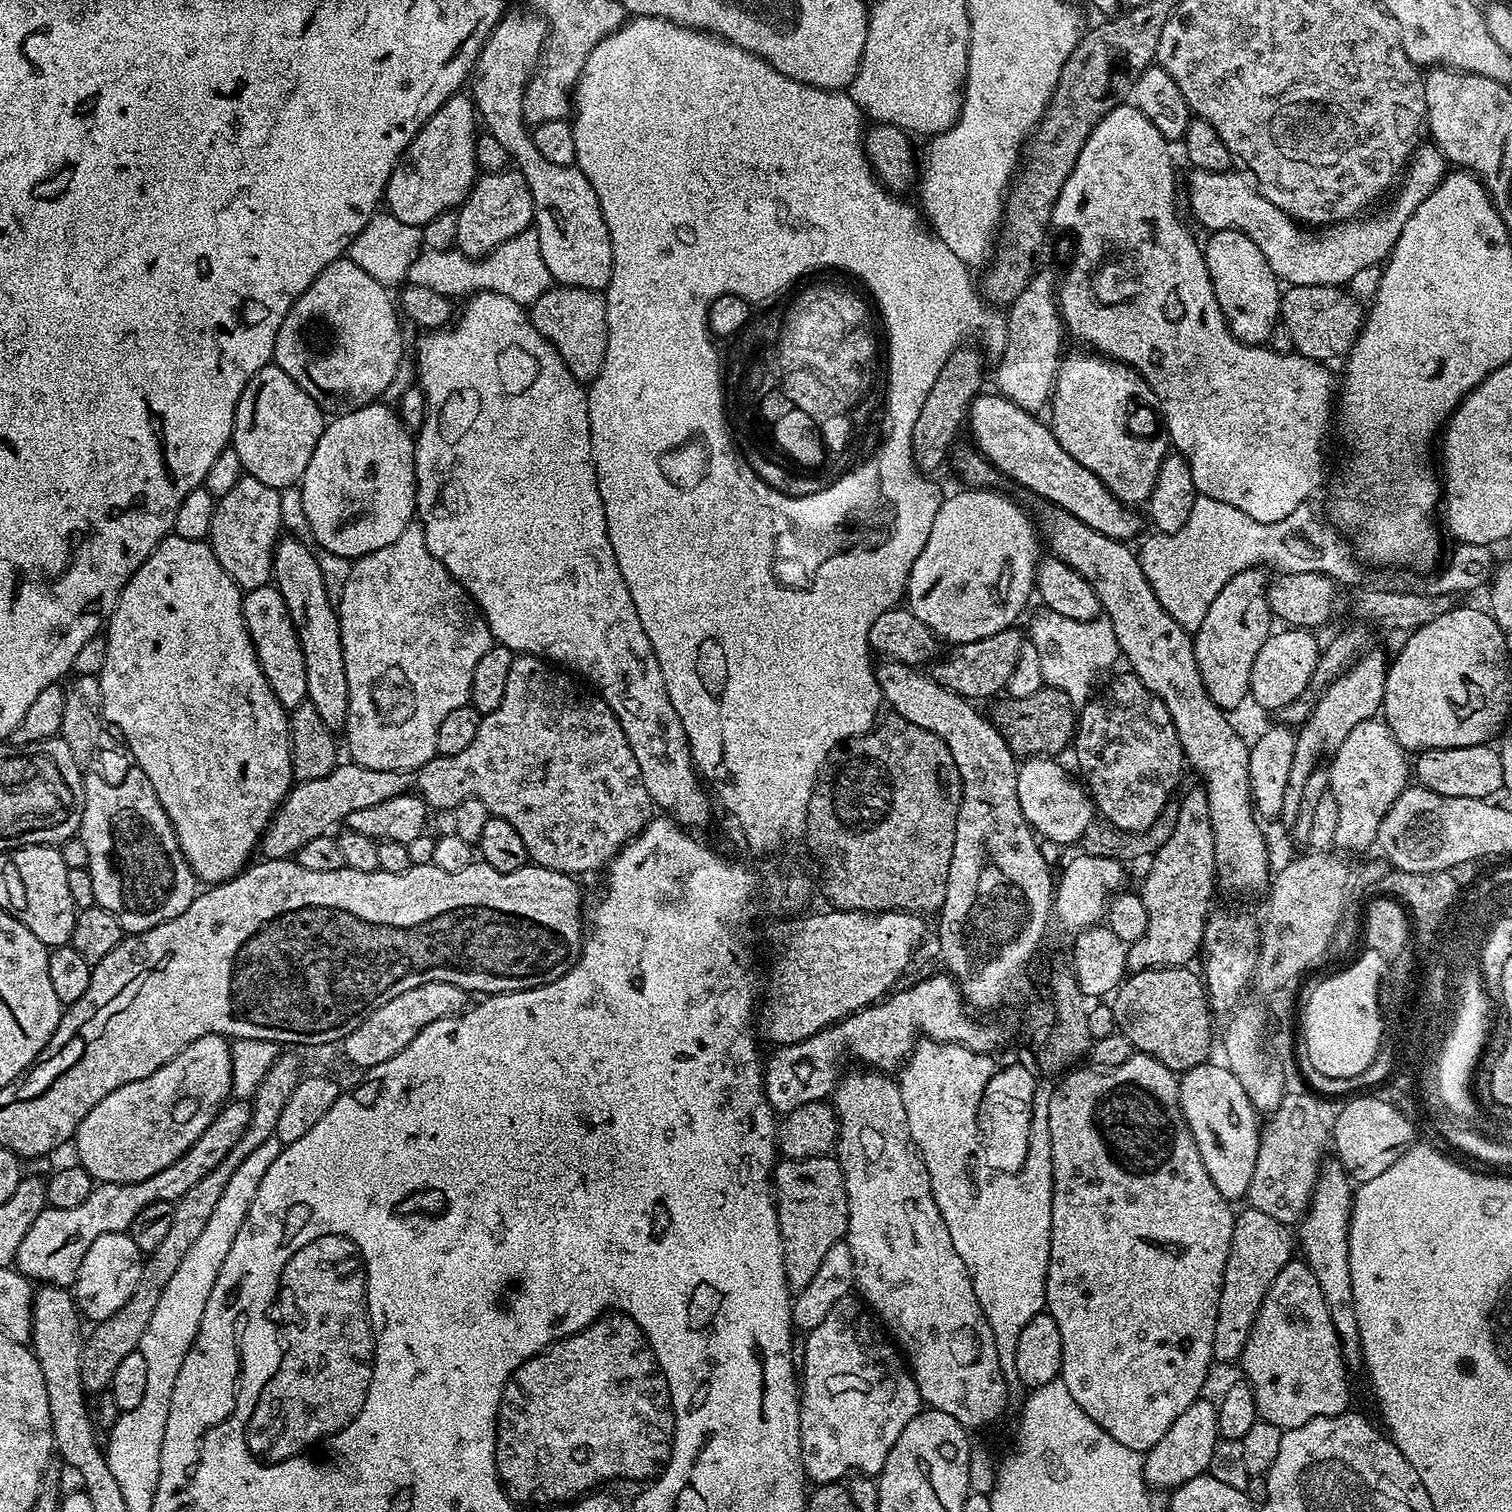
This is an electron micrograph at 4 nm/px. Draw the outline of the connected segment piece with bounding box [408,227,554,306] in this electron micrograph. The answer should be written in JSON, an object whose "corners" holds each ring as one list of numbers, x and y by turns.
{"corners":[[535,227,527,228,522,234,502,242,502,246,495,248,489,256,467,256,455,247,446,250,421,250,418,258,410,262,408,280,433,286,445,286,451,280,476,280,476,292,502,292,506,289,514,302,525,306,531,305,554,284,550,270,546,270]]}

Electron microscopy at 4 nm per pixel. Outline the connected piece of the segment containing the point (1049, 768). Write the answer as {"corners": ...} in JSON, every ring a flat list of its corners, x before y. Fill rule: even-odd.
{"corners":[[1032,756,1019,765,1018,798,1023,816,1032,830,1056,844,1076,843,1083,839,1086,830,1095,821,1095,804,1087,789,1050,756]]}

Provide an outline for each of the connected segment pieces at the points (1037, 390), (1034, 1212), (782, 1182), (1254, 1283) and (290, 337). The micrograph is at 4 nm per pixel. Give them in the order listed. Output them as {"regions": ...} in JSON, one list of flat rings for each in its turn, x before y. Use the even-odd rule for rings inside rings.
{"regions":[[[1037,271,1028,281,1026,290,1007,309,1008,345,998,357,996,384,999,395,1022,406,1022,410,1039,413,1040,407,1049,403,1056,382,1056,370,1060,366,1060,343,1066,340,1066,329,1060,319,1058,307,1058,280,1054,275]],[[921,1038,916,1041,916,1047,908,1055,898,1072,898,1083,902,1090,902,1106,906,1106,906,1122,910,1122,910,1134,912,1141,916,1143,916,1149,920,1151,920,1156,926,1162,926,1170,930,1174,930,1190,934,1190,934,1202,938,1202,938,1210,942,1214,942,1222,946,1222,946,1230,950,1230,950,1239,954,1242,954,1250,958,1250,958,1258,966,1262,966,1270,972,1279,974,1294,978,1294,978,1302,994,1330,994,1346,998,1346,998,1362,1000,1369,1004,1372,1005,1380,1009,1382,1018,1381,1018,1370,1014,1362,1014,1354,1018,1350,1018,1337,1022,1334,1022,1329,1030,1318,1034,1318,1038,1313,1045,1311,1046,1305,1044,1295,1046,1294,1046,1274,1048,1273,1048,1259,1050,1258,1050,1234,1052,1233,1052,1139,1050,1138,1050,1126,1048,1125,1048,1111,1050,1110,1050,1098,1052,1097,1053,1085,1048,1082,1037,1083,1036,1093,1033,1095,1032,1120,1029,1122,1028,1153,1025,1162,1016,1175,1005,1175,1003,1177,1005,1190,998,1192,984,1192,981,1196,976,1196,976,1184,972,1181,972,1151,978,1148,978,1131,976,1125,976,1115,979,1110,979,1103,982,1101,983,1091,990,1078,994,1078,998,1064,992,1061,993,1057,986,1052,975,1052,965,1046,965,1044,943,1044,937,1040]],[[835,1155,801,1160,781,1159,773,1174,776,1213,782,1238,786,1278,793,1293,806,1290,830,1246,848,1234,848,1199,846,1182]],[[1248,1206,1244,1213,1239,1213,1234,1222,1234,1234,1230,1254,1226,1258,1226,1270,1222,1278,1222,1294,1218,1298,1218,1322,1214,1326,1214,1346,1212,1359,1217,1365,1239,1361,1242,1350,1246,1346,1246,1338,1250,1338,1250,1330,1254,1326,1254,1318,1266,1298,1266,1290,1278,1278,1278,1270,1286,1266,1294,1256,1294,1232,1291,1227,1278,1218,1270,1218,1270,1214,1262,1214,1262,1210]],[[341,258,330,262,314,282,290,306,286,318,282,318,282,326,276,335,276,351,274,362,314,402,318,402,325,410,351,410,362,404,379,401,384,396,386,386,396,377,404,357,404,336,400,333,400,320,397,305,388,297,389,289,385,285,374,282,362,266,353,260]]]}

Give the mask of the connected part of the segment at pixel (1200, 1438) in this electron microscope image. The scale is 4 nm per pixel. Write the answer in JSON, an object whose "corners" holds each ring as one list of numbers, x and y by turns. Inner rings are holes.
{"corners":[[1207,1398,1196,1400,1178,1418,1174,1418,1174,1426,1154,1442,1154,1446,1144,1458,1144,1480,1149,1489,1165,1488,1171,1490,1190,1482,1190,1478,1205,1475,1210,1466,1210,1458,1214,1455,1216,1441,1221,1439,1218,1430,1218,1414,1216,1404]]}

